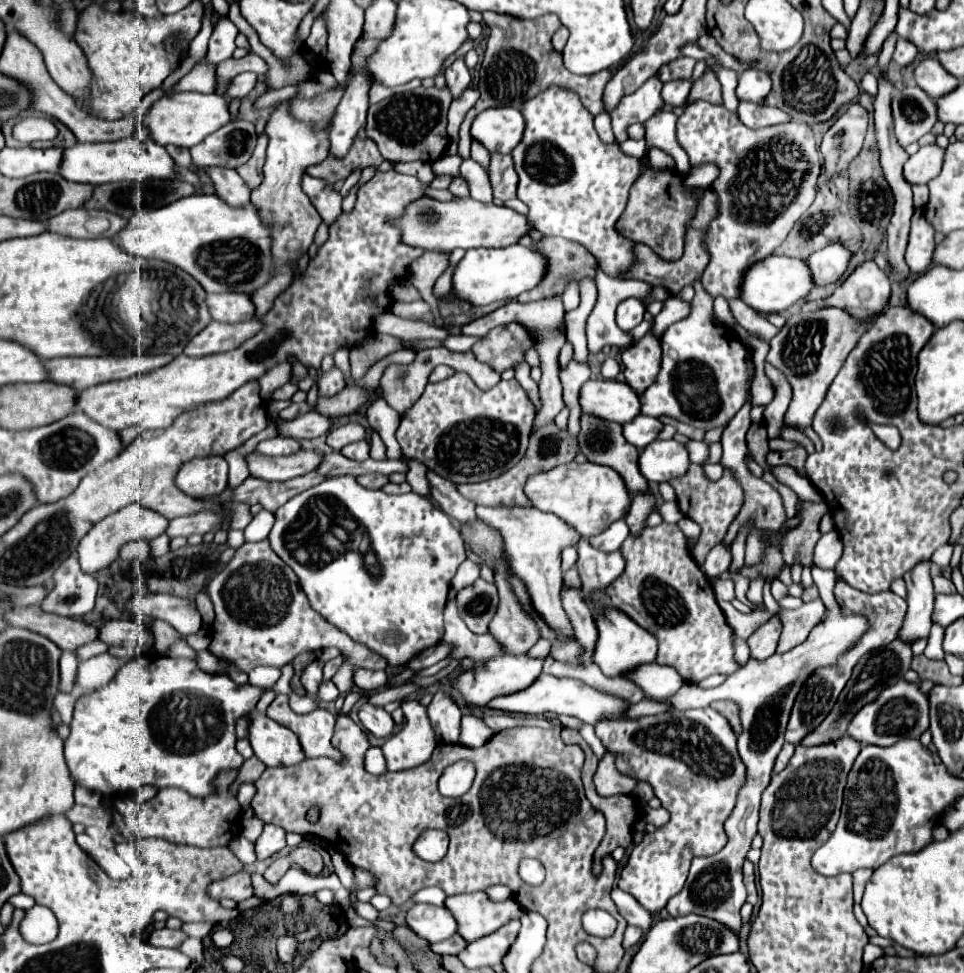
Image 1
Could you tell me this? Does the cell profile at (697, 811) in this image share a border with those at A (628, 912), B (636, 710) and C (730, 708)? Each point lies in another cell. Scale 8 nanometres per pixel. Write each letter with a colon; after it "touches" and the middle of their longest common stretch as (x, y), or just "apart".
A: touches (635, 899)
B: touches (646, 715)
C: touches (725, 718)

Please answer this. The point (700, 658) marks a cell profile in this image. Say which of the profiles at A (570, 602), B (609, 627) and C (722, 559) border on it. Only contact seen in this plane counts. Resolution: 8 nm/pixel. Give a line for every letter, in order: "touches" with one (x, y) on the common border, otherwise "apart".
A: touches (587, 603)
B: touches (634, 622)
C: touches (704, 573)

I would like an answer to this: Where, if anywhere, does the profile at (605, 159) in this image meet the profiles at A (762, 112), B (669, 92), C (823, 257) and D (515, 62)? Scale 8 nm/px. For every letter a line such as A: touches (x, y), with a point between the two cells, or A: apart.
A: apart
B: apart
C: apart
D: touches (564, 88)

